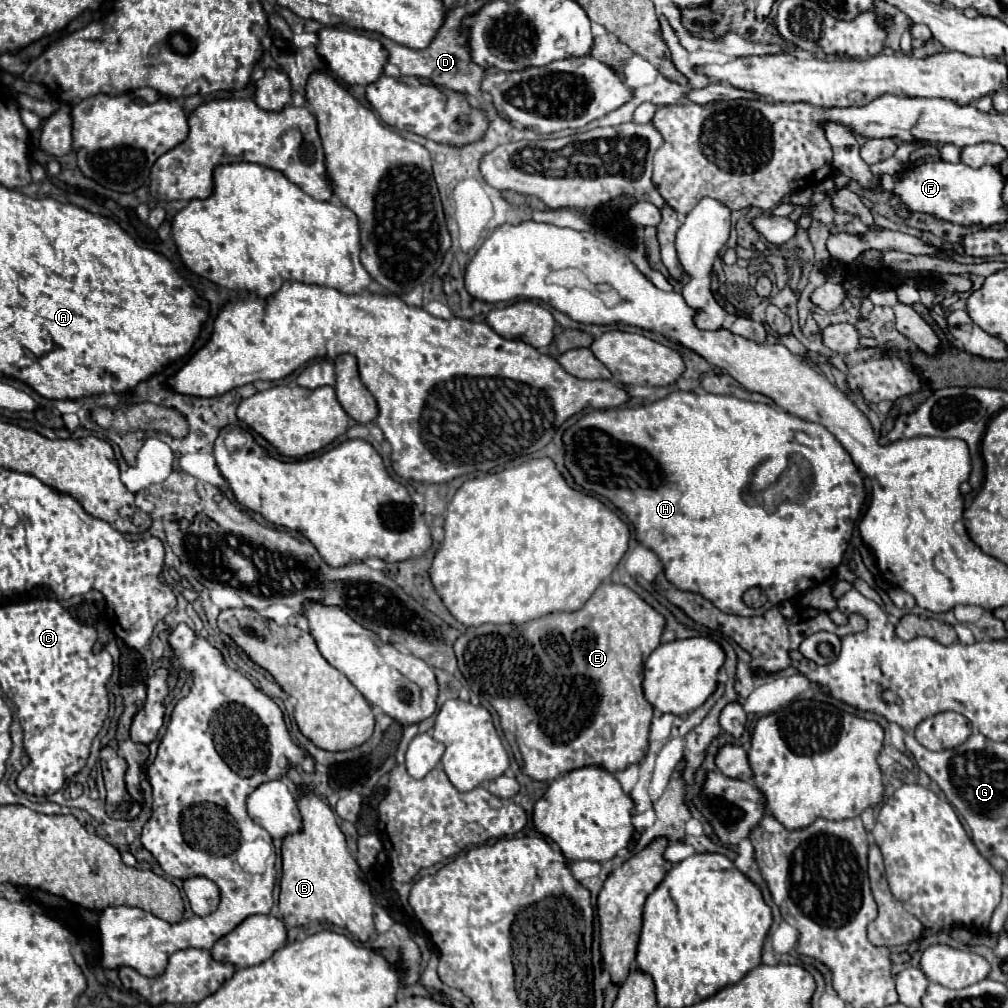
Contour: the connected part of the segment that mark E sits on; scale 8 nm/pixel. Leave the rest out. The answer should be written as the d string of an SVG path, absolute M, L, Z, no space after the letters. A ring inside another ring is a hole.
M605 581L589 597L589 601L583 605L583 609L579 609L575 613L551 613L551 615L545 615L541 619L535 619L535 621L529 621L523 625L481 625L481 627L473 627L473 629L467 629L463 635L457 637L453 649L455 649L463 677L465 679L469 677L471 681L479 681L483 697L499 713L505 739L509 741L511 751L513 751L515 761L519 763L521 771L535 781L547 783L547 781L557 779L557 775L565 775L573 769L595 765L595 767L603 767L609 773L617 773L617 771L623 771L629 765L639 763L643 759L645 749L649 745L647 737L649 737L649 725L651 725L651 717L653 717L653 707L645 701L643 687L641 687L641 683L643 683L643 655L649 655L659 645L663 627L665 627L665 619L653 607L649 607L635 591L631 591L625 585L615 585L611 581Z

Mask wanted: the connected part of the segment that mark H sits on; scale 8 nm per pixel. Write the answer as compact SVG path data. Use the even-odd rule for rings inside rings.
M673 391L665 399L659 399L655 403L643 405L643 407L593 411L593 413L583 415L577 423L573 423L571 427L565 429L563 445L565 445L565 467L571 473L573 481L579 487L593 491L597 495L603 495L613 503L614 508L626 517L630 525L633 525L637 541L643 547L653 549L653 553L661 559L665 577L675 587L679 587L683 591L699 593L705 599L709 599L719 611L733 613L733 615L745 615L745 617L763 615L767 609L771 609L787 599L793 599L795 595L815 587L817 583L827 581L833 575L833 571L837 569L837 565L843 561L843 555L845 555L845 549L847 549L847 543L849 543L849 537L851 537L851 531L855 525L855 517L859 517L859 511L865 501L863 477L861 477L859 469L855 467L855 463L851 461L851 457L843 449L843 445L823 425L803 421L803 419L793 417L785 411L777 411L769 405L743 401L743 399L729 397L729 395L713 395L713 393L695 395L689 391ZM791 455L799 455L799 459L807 459L807 463L811 463L811 491L807 491L807 499L799 499L799 503L779 503L779 507L775 507L775 511L767 511L767 507L759 507L759 503L749 505L747 499L743 499L745 493L763 491L763 487L767 487L767 475L783 475L783 471L787 471L787 459L791 459ZM751 587L761 587L769 597L769 601L759 609L751 609L743 603L743 593Z

